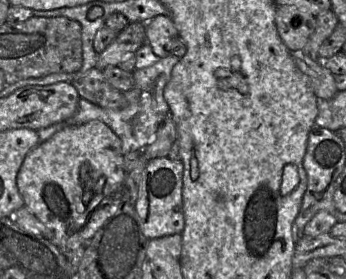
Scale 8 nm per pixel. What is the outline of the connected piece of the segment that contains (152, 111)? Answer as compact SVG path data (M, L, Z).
M168 56L160 58L158 62L151 66L135 69L133 71L133 87L129 91L123 92L127 100L123 109L102 108L80 97L78 109L72 117L37 131L40 142L48 140L53 134L66 127L79 126L92 120L99 120L109 126L120 138L123 155L131 151L142 152L153 140L159 126L169 114L169 106L164 99L164 89L170 80L173 68L179 61L180 58L178 57Z

